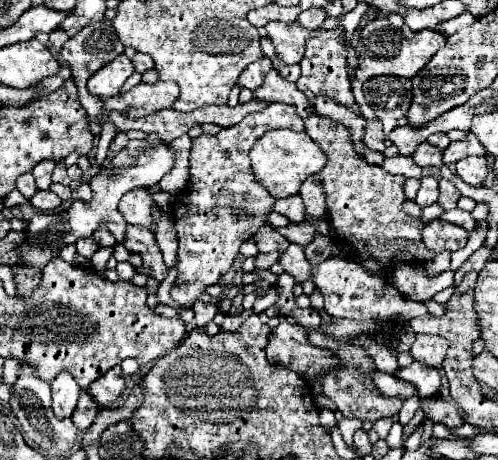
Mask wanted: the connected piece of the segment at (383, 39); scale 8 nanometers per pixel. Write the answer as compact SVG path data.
M375 18L371 20L371 24L367 24L361 30L361 38L355 46L357 50L357 58L359 58L359 68L357 68L357 80L365 82L373 76L381 76L381 74L389 74L389 76L403 76L403 78L413 78L429 60L431 56L443 48L445 44L445 36L439 34L437 30L419 30L415 32L411 38L405 38L401 34L401 30L391 28L387 18Z

